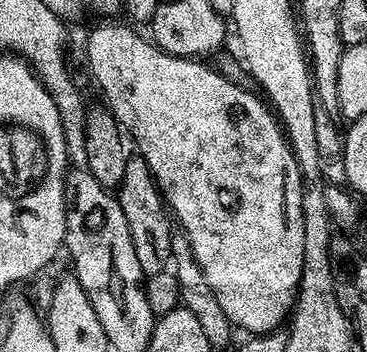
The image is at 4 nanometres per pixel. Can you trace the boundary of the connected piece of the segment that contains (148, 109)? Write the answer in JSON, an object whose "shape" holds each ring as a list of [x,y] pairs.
{"shape":[[[101,21],[98,27],[93,27],[89,31],[89,36],[85,39],[85,59],[89,62],[89,69],[87,68],[88,74],[91,76],[91,79],[98,83],[101,86],[101,91],[105,94],[104,102],[109,108],[109,112],[117,118],[118,123],[121,124],[122,128],[127,132],[128,138],[131,140],[133,138],[133,143],[138,147],[140,158],[147,161],[147,165],[151,169],[153,174],[153,180],[157,183],[157,188],[161,190],[164,202],[167,204],[168,210],[171,212],[172,218],[175,220],[176,226],[180,230],[185,232],[186,237],[189,238],[189,244],[193,250],[193,260],[199,265],[199,269],[203,271],[203,277],[207,277],[207,285],[211,285],[211,293],[215,293],[215,301],[219,301],[219,306],[222,307],[223,313],[227,313],[230,324],[234,328],[242,327],[243,330],[249,331],[250,336],[254,335],[266,335],[269,331],[276,331],[290,318],[293,304],[297,297],[297,286],[301,280],[301,270],[303,269],[303,205],[301,204],[301,192],[303,190],[303,180],[301,178],[301,171],[297,168],[297,162],[293,156],[292,149],[289,148],[289,140],[286,139],[284,131],[281,130],[281,125],[275,118],[274,112],[266,105],[266,102],[259,98],[256,94],[252,95],[249,91],[244,91],[237,83],[232,83],[225,75],[220,75],[217,71],[212,71],[207,64],[201,63],[196,58],[181,58],[175,55],[169,55],[165,51],[161,51],[156,44],[150,41],[146,36],[140,35],[137,30],[132,26],[124,27],[123,24],[117,23],[121,21]]]}

